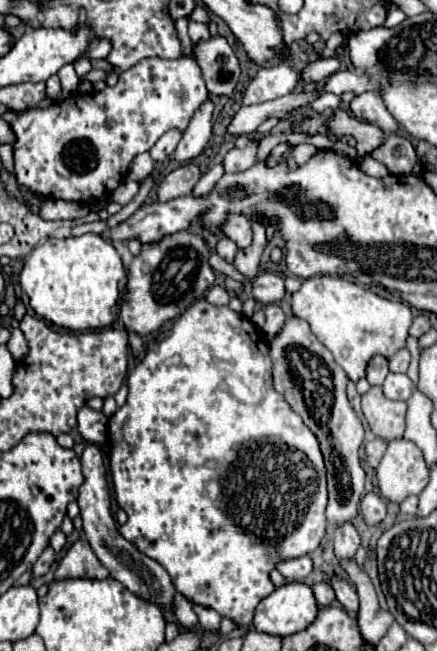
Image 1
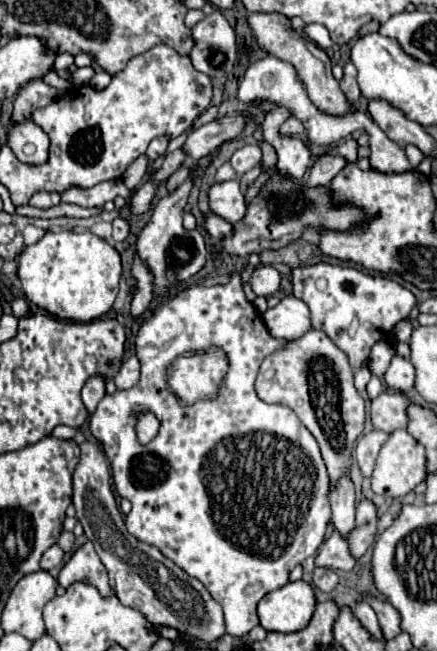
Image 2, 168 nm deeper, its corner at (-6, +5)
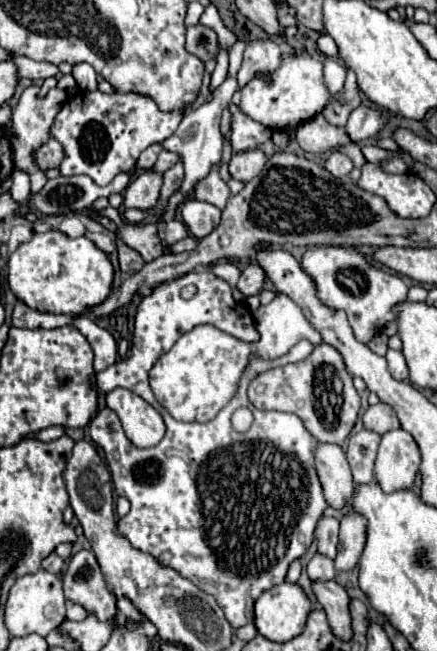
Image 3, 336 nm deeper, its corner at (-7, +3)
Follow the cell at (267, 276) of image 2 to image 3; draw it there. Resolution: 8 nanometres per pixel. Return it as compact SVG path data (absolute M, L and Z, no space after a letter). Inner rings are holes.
M249 264L243 272L241 272L241 278L239 278L239 290L245 294L245 296L255 296L263 290L263 282L265 282L265 270L261 270L261 266L257 264Z

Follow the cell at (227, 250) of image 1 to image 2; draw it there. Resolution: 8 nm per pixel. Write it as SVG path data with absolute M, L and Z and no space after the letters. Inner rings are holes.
M204 214L202 218L202 228L206 230L206 234L210 234L210 238L220 240L220 236L228 236L228 232L232 232L232 224L226 222L224 218L216 216L216 214Z

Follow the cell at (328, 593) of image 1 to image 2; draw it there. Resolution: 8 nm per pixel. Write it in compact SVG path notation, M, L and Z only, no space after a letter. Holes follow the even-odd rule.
M314 568L312 574L314 586L318 586L322 592L332 592L338 584L338 574L332 568Z

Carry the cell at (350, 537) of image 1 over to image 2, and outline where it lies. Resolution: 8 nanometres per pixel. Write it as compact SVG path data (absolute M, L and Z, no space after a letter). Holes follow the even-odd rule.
M340 476L336 488L330 488L328 498L332 506L332 524L346 538L348 532L354 528L354 512L356 512L354 510L356 496L352 480L348 476Z

